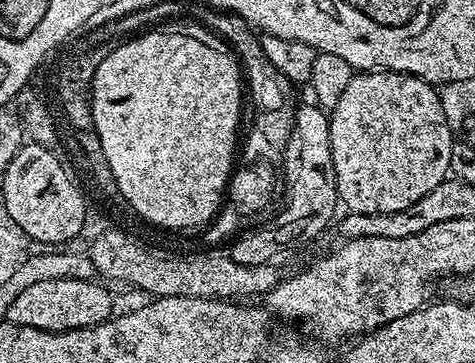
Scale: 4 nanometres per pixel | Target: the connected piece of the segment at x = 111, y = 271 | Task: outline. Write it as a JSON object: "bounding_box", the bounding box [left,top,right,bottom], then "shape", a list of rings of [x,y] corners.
{"bounding_box":[93,235,279,300],"shape":[[[125,235],[106,236],[95,244],[93,266],[104,281],[116,280],[119,284],[132,284],[140,288],[151,298],[160,296],[184,296],[185,298],[205,298],[206,300],[231,300],[247,298],[271,292],[279,285],[278,263],[272,262],[261,266],[241,266],[233,262],[230,254],[223,250],[195,252],[192,256],[182,256],[179,252],[170,252],[167,248],[146,248],[140,237],[128,239]]]}

